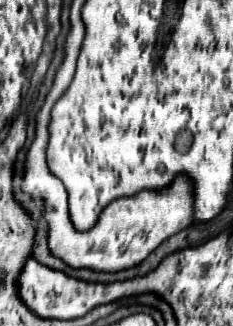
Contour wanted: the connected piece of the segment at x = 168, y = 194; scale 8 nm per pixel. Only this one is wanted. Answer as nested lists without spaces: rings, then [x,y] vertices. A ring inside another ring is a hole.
[[[48,91],[42,109],[36,115],[36,133],[34,141],[26,151],[24,161],[24,179],[22,193],[32,199],[40,199],[44,203],[44,217],[48,223],[48,249],[54,257],[62,259],[72,269],[92,269],[102,273],[118,273],[124,269],[132,269],[140,265],[162,241],[170,235],[186,229],[190,225],[190,191],[186,191],[186,183],[174,183],[170,191],[162,191],[162,195],[154,195],[154,191],[142,191],[142,195],[134,195],[134,199],[116,199],[102,211],[98,223],[90,231],[74,231],[68,215],[68,199],[66,189],[50,171],[46,171],[46,125],[50,123],[50,107],[62,97],[62,91]]]

